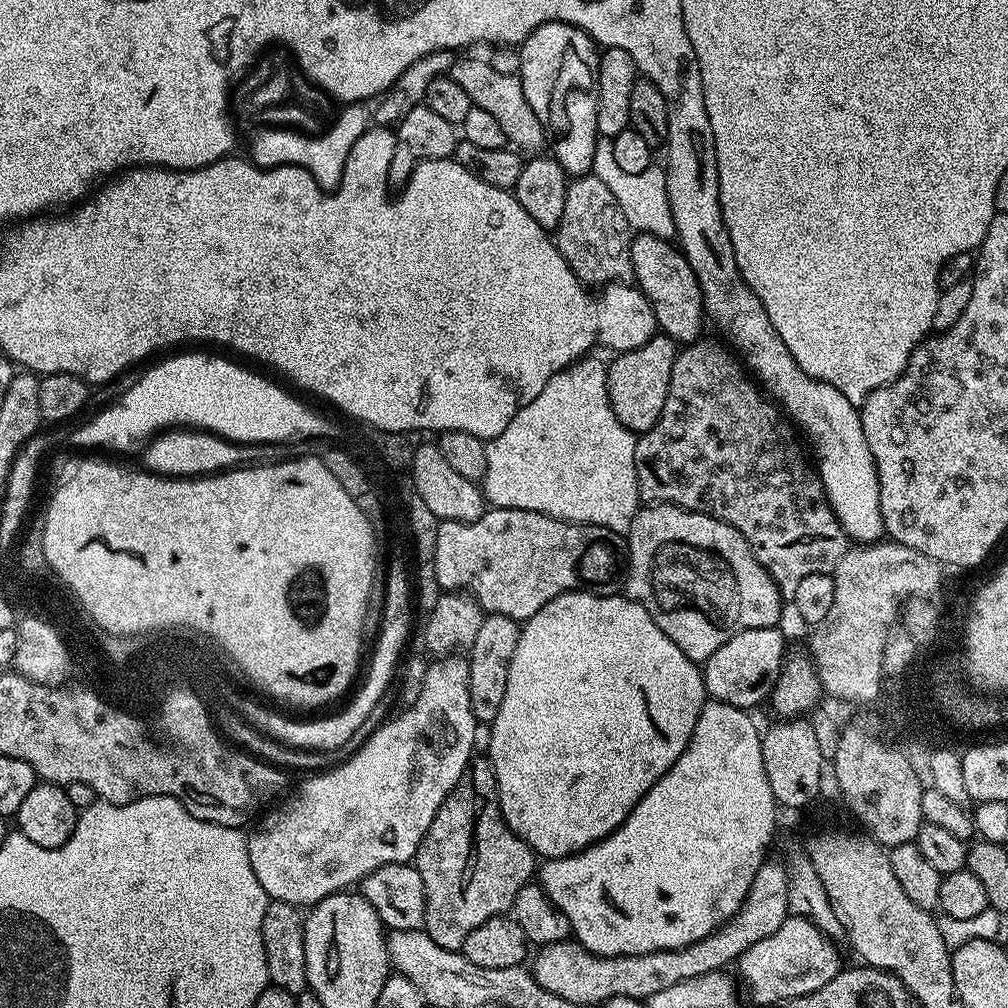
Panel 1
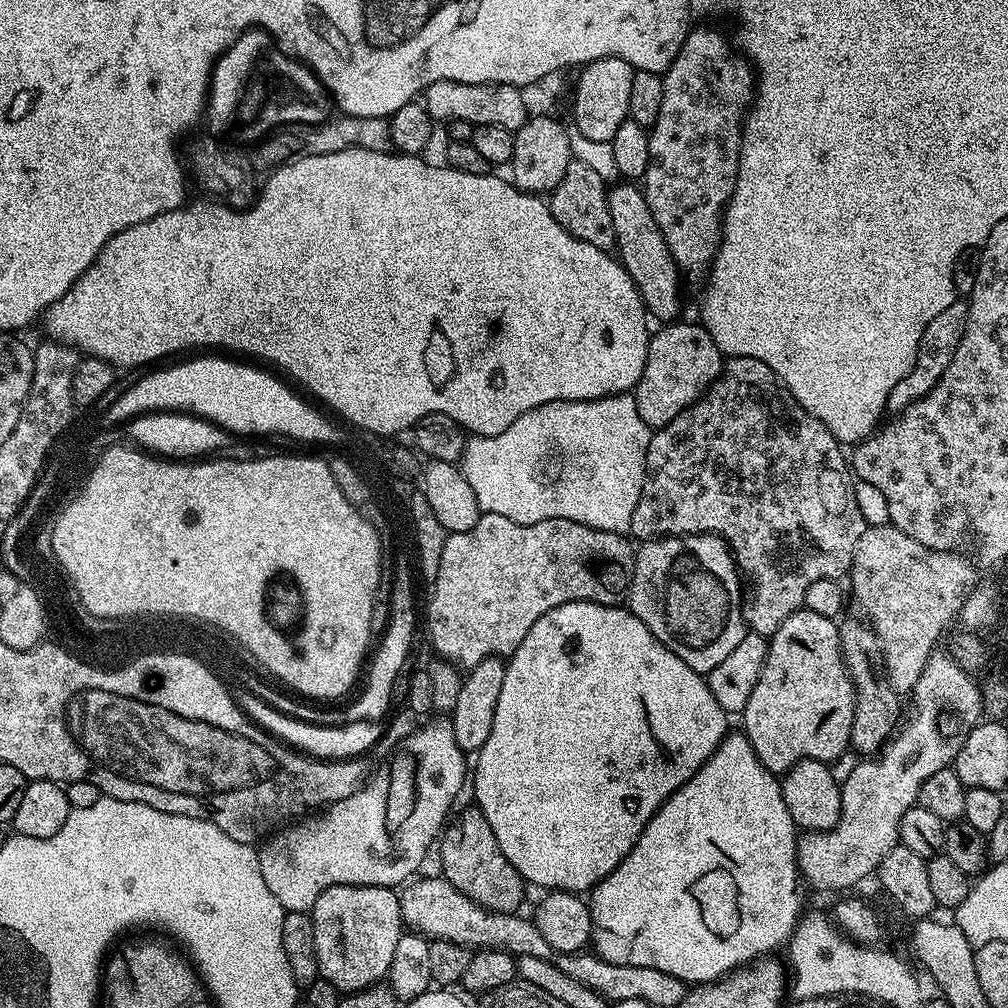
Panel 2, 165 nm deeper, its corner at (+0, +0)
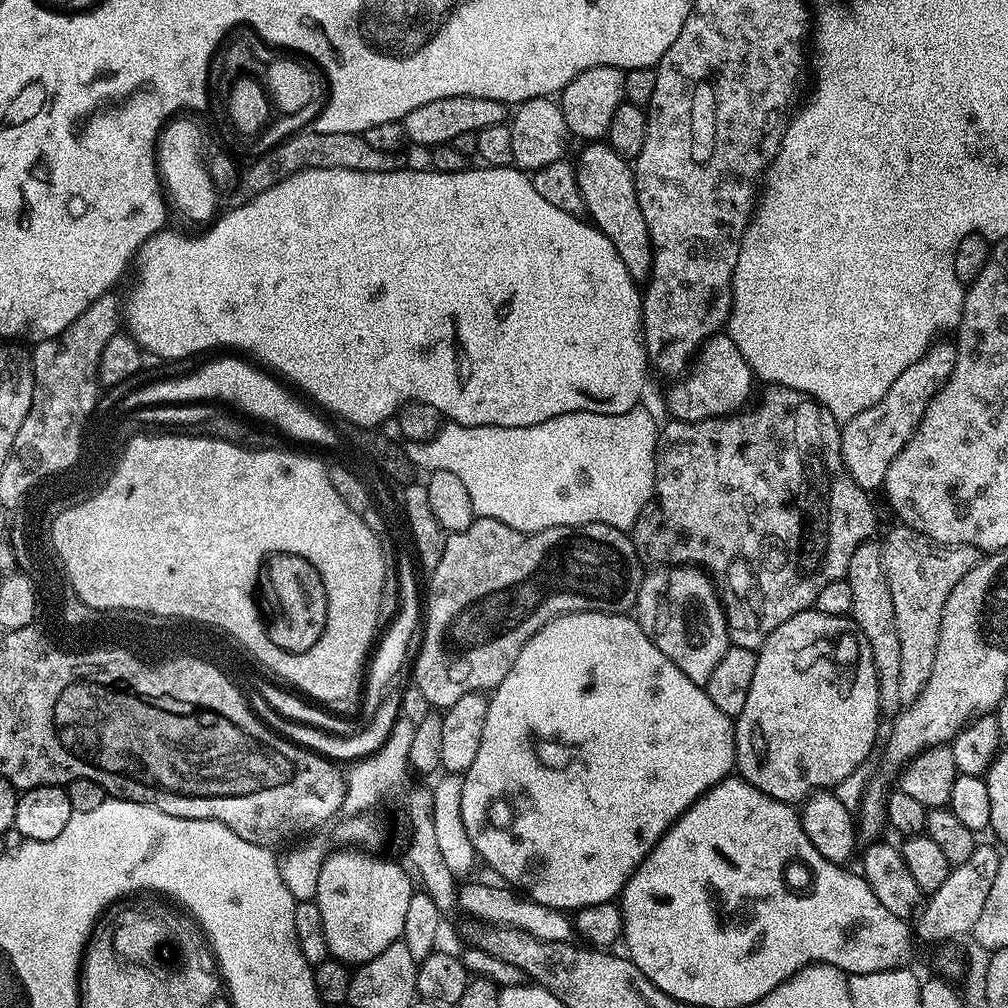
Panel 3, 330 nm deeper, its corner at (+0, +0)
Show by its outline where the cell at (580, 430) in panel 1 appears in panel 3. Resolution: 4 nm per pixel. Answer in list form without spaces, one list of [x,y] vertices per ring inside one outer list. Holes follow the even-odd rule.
[[[644,406],[631,408],[626,414],[594,414],[593,412],[571,412],[538,422],[538,426],[462,426],[451,422],[445,423],[435,436],[429,440],[413,440],[407,445],[407,456],[417,469],[425,472],[450,470],[466,486],[470,493],[470,502],[474,502],[477,517],[485,520],[497,520],[519,532],[541,532],[554,526],[578,526],[579,524],[605,524],[628,532],[638,522],[642,510],[656,495],[656,442],[658,423]]]

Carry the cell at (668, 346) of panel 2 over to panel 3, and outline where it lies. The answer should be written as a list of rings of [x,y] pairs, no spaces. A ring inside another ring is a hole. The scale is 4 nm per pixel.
[[[726,334],[708,339],[702,349],[704,368],[693,367],[674,388],[668,392],[668,408],[677,420],[717,420],[719,416],[731,416],[743,409],[752,396],[752,367],[742,358],[742,350],[734,346]],[[696,368],[696,369],[695,369]],[[681,383],[681,384],[680,384]],[[745,403],[745,404],[744,404]]]

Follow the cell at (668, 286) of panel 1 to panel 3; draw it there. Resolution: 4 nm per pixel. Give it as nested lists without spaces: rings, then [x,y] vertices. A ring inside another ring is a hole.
[[[588,142],[583,145],[580,157],[575,157],[576,185],[580,188],[580,197],[584,200],[584,206],[591,223],[600,229],[606,238],[618,250],[618,258],[626,265],[626,270],[637,282],[647,281],[652,275],[652,243],[650,242],[650,230],[646,230],[646,218],[642,218],[642,206],[638,206],[638,194],[636,193],[636,178],[629,161],[619,156],[607,142]]]

